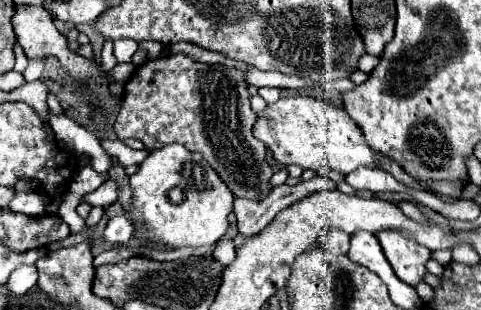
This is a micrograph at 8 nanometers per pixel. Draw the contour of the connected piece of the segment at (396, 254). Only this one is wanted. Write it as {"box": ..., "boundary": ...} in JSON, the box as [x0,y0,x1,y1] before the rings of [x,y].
{"box":[376,230,430,286],"boundary":[[[382,230],[376,234],[376,238],[382,244],[386,260],[390,262],[396,276],[410,286],[416,286],[426,272],[430,250],[418,244],[412,236],[406,236],[398,230]]]}

